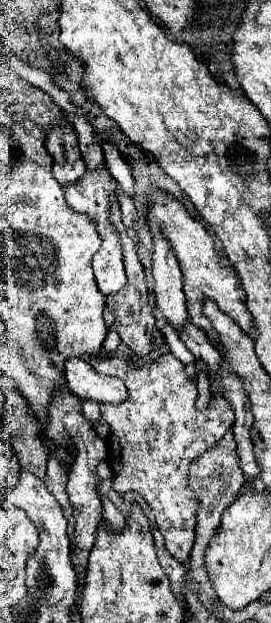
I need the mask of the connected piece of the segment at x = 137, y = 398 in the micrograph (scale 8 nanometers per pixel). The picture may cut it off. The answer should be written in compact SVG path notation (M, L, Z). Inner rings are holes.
M164 353L142 367L134 365L130 359L94 357L92 367L102 375L122 379L128 389L128 397L122 403L100 403L102 419L110 425L108 461L114 473L112 489L122 497L130 491L138 493L148 503L166 539L168 553L188 567L198 511L198 499L186 483L190 463L224 437L234 423L234 409L228 399L212 395L208 407L198 411L196 381L186 375L184 363L172 353Z

